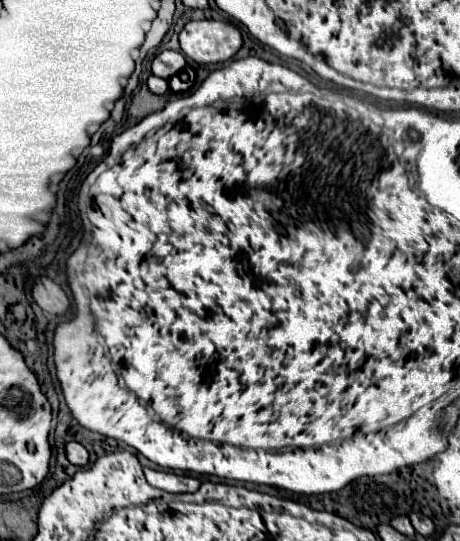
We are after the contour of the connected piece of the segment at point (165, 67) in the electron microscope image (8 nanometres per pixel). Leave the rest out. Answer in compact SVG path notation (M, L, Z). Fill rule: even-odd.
M162 51L152 61L152 73L162 77L162 79L170 79L184 65L186 65L186 59L184 59L184 55L180 51Z

